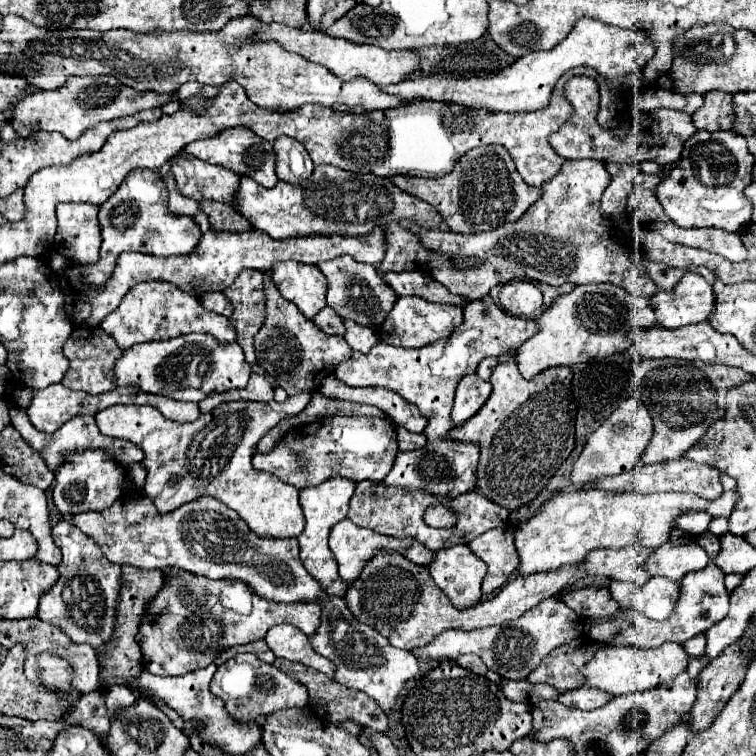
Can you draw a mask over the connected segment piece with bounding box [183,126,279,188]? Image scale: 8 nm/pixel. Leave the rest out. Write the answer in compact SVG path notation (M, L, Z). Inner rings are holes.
M237 126L237 128L229 128L229 130L223 130L211 138L205 138L205 140L195 140L191 144L187 144L183 148L183 152L199 158L199 160L205 160L209 164L219 164L227 170L233 170L235 174L239 176L249 176L253 178L255 182L259 182L261 186L265 188L273 188L277 184L277 174L275 174L275 152L273 152L273 146L259 138L253 130L247 130L243 126Z

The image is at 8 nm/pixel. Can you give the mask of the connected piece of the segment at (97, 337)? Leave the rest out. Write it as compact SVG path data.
M97 326L75 328L69 340L65 342L63 352L69 360L69 370L65 372L65 378L61 380L61 384L65 384L71 390L83 390L89 394L101 394L113 388L111 372L113 372L115 358L121 356L121 348L113 344L113 338L109 338L109 334L105 334L101 328Z

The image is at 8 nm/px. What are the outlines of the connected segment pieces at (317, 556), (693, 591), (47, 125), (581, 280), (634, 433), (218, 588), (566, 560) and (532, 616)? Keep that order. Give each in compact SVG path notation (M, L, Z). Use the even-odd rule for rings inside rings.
M335 476L335 478L327 478L325 482L317 484L317 486L307 486L299 492L299 502L307 520L305 530L299 534L299 548L301 548L301 562L305 566L305 570L325 588L325 592L331 596L344 597L349 585L343 580L339 580L337 574L337 562L327 546L327 536L329 530L333 528L333 524L337 524L341 518L347 516L347 508L349 508L349 500L355 492L355 484L347 478Z
M709 562L703 570L687 574L687 578L681 580L681 602L677 602L673 614L663 620L651 620L645 618L643 614L633 614L633 610L629 610L629 614L619 612L617 620L621 624L621 632L619 636L611 642L611 644L633 644L633 646L641 646L641 648L657 648L663 642L687 642L689 638L709 630L709 626L717 624L721 618L725 618L727 610L729 610L729 592L723 584L723 572L715 562Z
M71 76L63 90L51 92L35 92L25 96L13 112L11 126L19 136L29 136L29 132L39 132L39 130L49 130L49 132L61 132L69 140L77 140L87 128L99 124L99 122L109 122L121 116L137 114L147 108L161 108L167 102L177 98L177 94L157 94L155 90L147 92L137 92L125 84L121 84L115 76Z
M565 160L561 172L541 188L541 198L529 206L529 210L515 224L479 234L419 230L417 226L411 228L419 234L425 248L439 254L429 260L431 276L453 294L465 296L469 300L479 300L487 296L493 286L507 284L515 278L527 278L553 286L561 286L565 282L575 286L609 282L625 288L633 296L649 298L657 292L657 288L647 278L645 270L637 264L643 254L631 240L621 238L601 218L599 200L609 182L611 176L607 174L603 162ZM453 254L477 256L481 264L469 270L455 270L451 262Z
M639 398L623 400L617 406L617 410L587 438L589 442L585 444L583 452L579 454L579 458L573 464L571 482L581 484L593 478L613 476L613 474L633 470L639 464L641 456L645 454L651 438L653 438L653 420L645 404Z
M185 574L177 582L163 586L149 614L139 624L145 646L141 646L145 668L159 676L183 676L197 668L211 664L221 652L237 644L263 640L267 630L277 624L291 624L303 634L313 636L319 628L321 604L277 604L259 598L245 582L239 580L211 580L205 576Z
M581 490L577 494L561 494L549 506L515 530L515 548L519 554L517 576L525 578L537 572L557 570L569 564L581 564L591 550L625 548L643 544L653 550L669 540L669 530L675 526L677 514L685 510L705 510L711 516L729 516L737 502L735 492L725 492L717 502L705 502L695 494L613 494L605 490Z
M547 598L547 600L541 600L537 606L533 606L531 610L527 610L517 620L509 620L499 626L477 628L473 632L445 630L429 646L413 648L411 654L423 660L455 660L461 654L473 652L481 656L483 662L489 666L489 670L497 672L499 676L509 680L523 680L551 650L571 642L573 638L579 638L581 634L583 634L581 616L577 616L561 600Z

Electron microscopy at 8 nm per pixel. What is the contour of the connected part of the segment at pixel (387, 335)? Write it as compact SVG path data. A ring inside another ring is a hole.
M403 296L395 302L393 310L387 314L385 322L379 328L379 338L393 346L403 348L421 348L439 340L447 340L451 332L463 322L463 308L449 304L429 304L417 296Z

